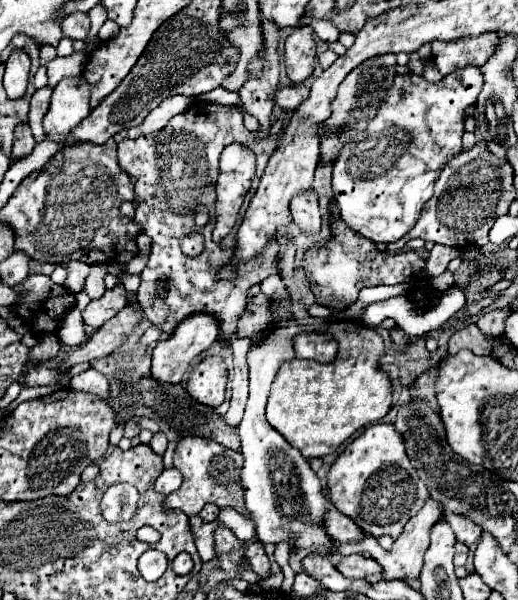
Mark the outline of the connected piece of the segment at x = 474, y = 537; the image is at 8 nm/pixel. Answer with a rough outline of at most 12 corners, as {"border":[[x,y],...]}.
{"border":[[448,512],[458,542],[474,546],[482,528],[466,516]]}

